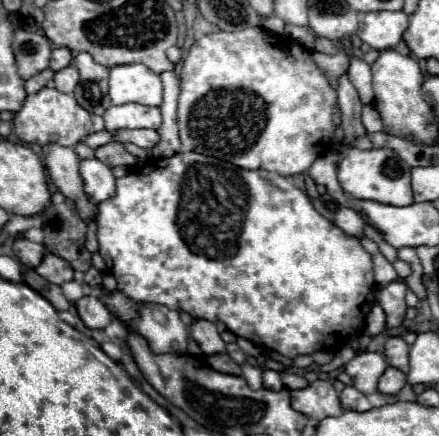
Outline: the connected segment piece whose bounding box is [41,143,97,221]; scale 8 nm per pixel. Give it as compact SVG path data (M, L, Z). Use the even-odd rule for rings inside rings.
M47 143L41 147L43 161L49 171L49 177L53 185L71 201L77 203L79 215L89 221L97 207L89 205L89 199L85 197L81 189L81 175L79 175L79 155L73 147L63 147L59 143Z

